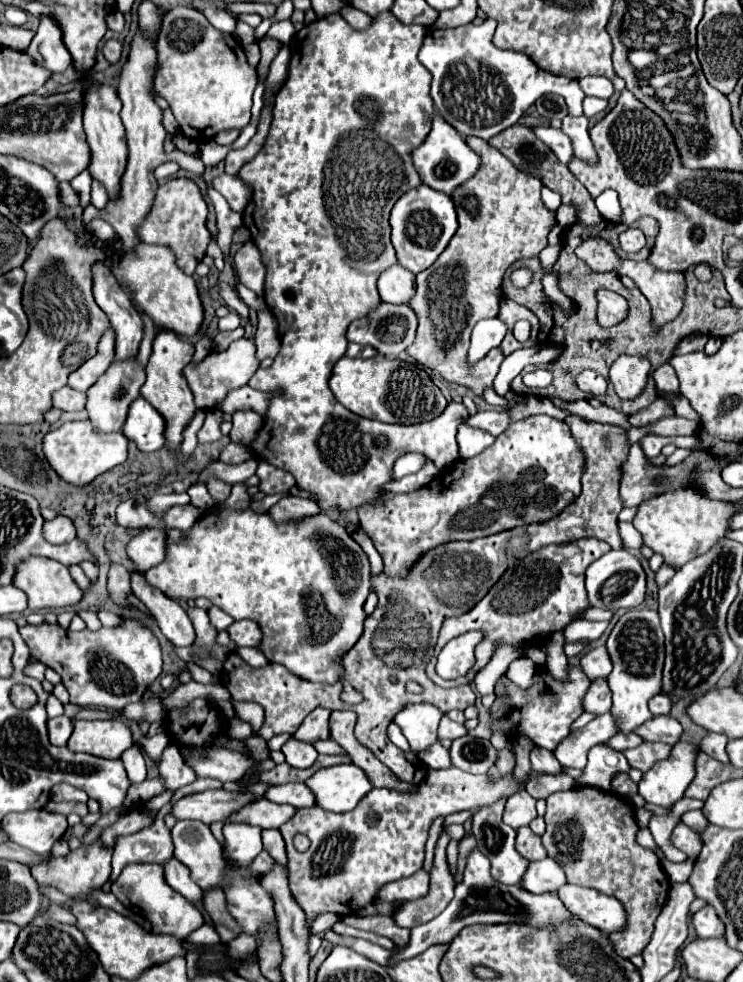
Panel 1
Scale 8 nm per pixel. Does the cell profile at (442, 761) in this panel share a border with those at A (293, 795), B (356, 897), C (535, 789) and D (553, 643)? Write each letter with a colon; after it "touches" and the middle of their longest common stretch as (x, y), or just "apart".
A: apart
B: touches (440, 768)
C: apart
D: apart

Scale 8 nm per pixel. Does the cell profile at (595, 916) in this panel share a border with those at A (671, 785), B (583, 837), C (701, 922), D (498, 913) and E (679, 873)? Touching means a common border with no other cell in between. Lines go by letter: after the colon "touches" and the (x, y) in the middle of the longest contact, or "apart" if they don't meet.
A: apart
B: touches (607, 895)
C: apart
D: touches (566, 906)
E: apart

